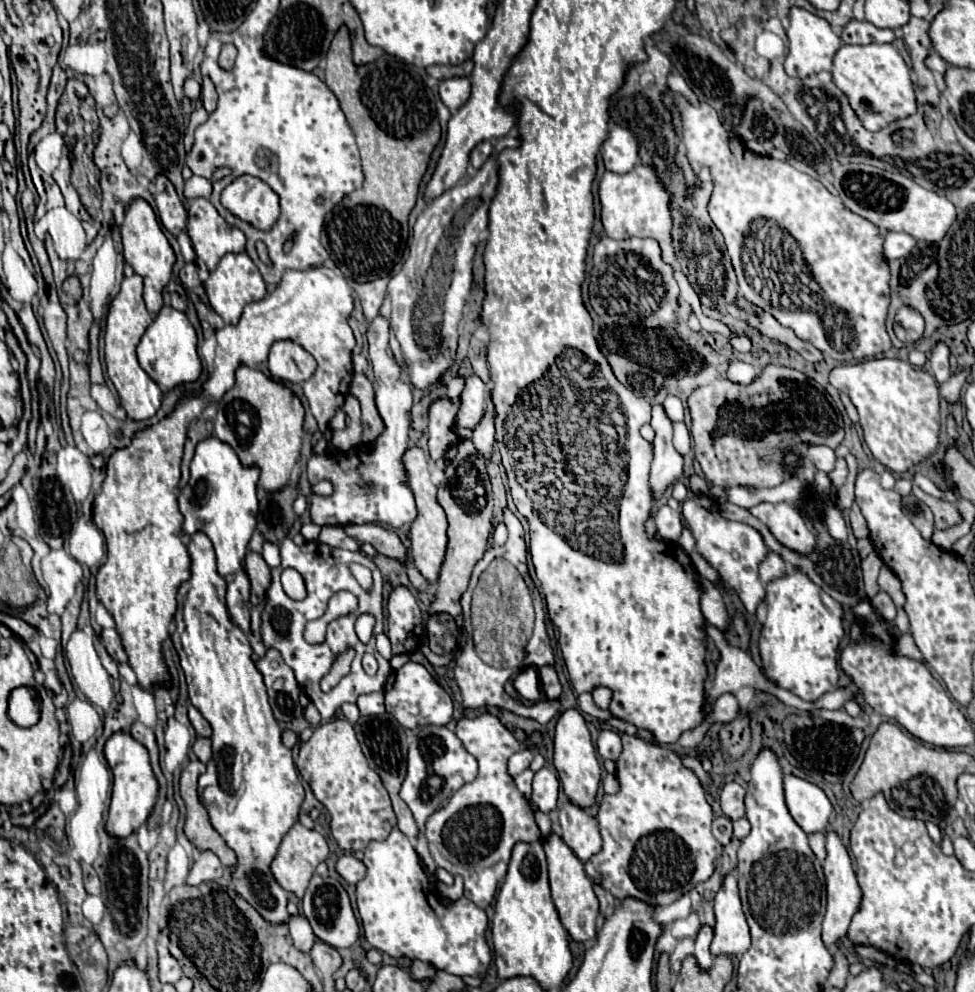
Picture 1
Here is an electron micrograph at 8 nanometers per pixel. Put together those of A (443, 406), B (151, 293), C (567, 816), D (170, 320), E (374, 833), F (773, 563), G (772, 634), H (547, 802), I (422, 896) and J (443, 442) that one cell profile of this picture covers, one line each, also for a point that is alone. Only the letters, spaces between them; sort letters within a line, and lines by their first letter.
A J
B
C
D
E
F
G
H
I

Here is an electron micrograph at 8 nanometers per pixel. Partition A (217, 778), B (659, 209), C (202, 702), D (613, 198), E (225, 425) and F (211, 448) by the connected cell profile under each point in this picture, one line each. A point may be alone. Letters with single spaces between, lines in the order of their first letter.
A C
B D
E
F

